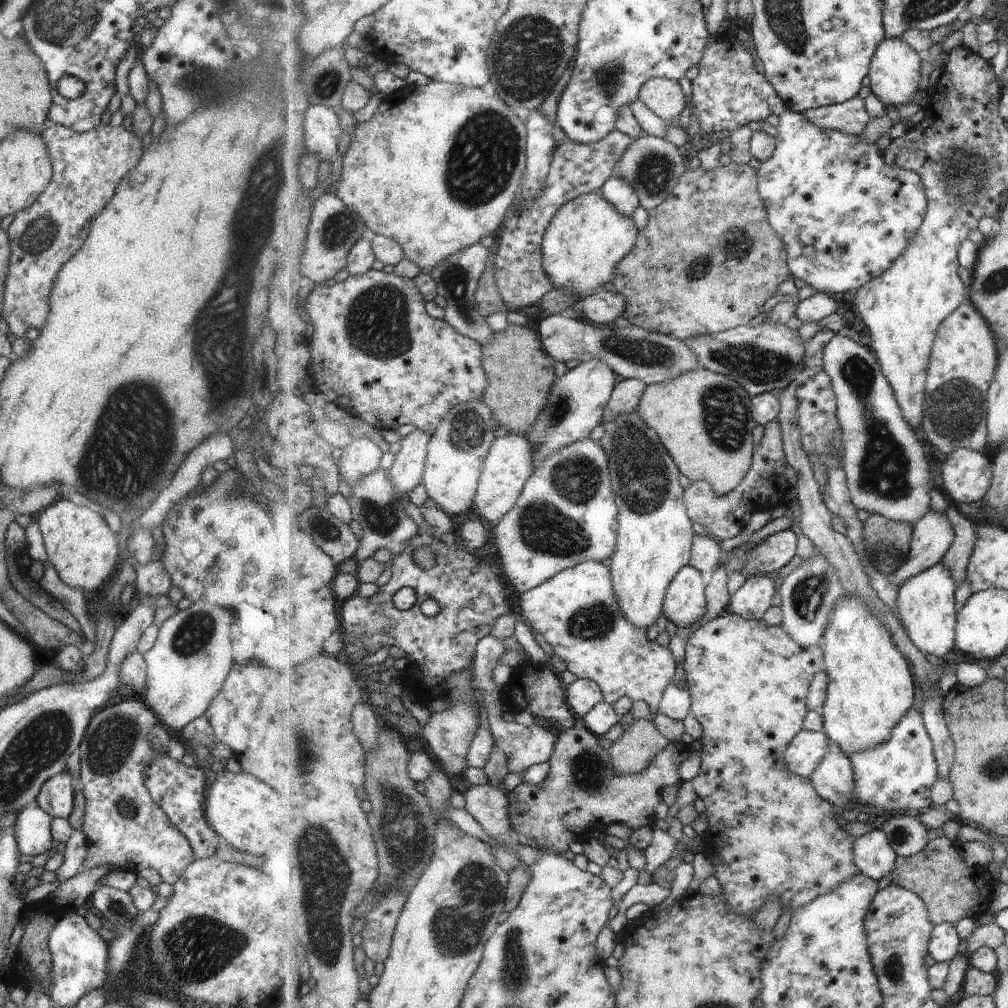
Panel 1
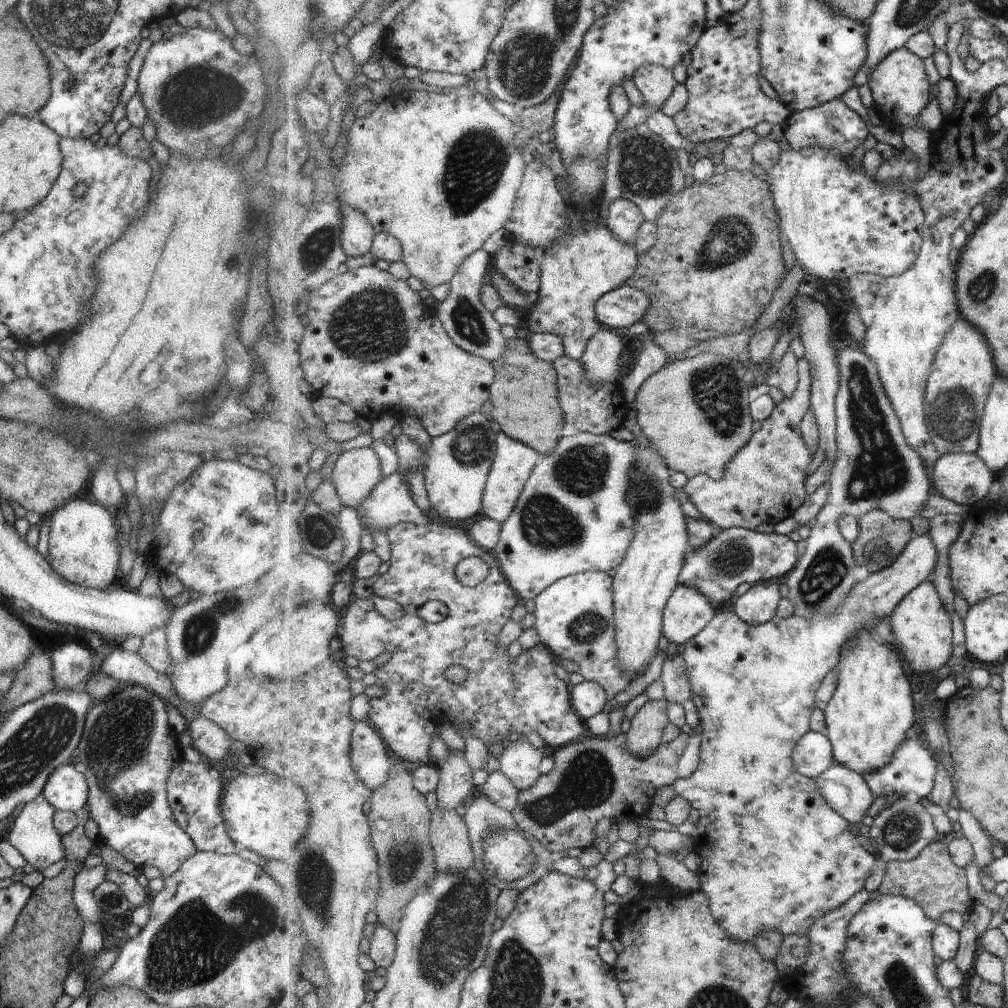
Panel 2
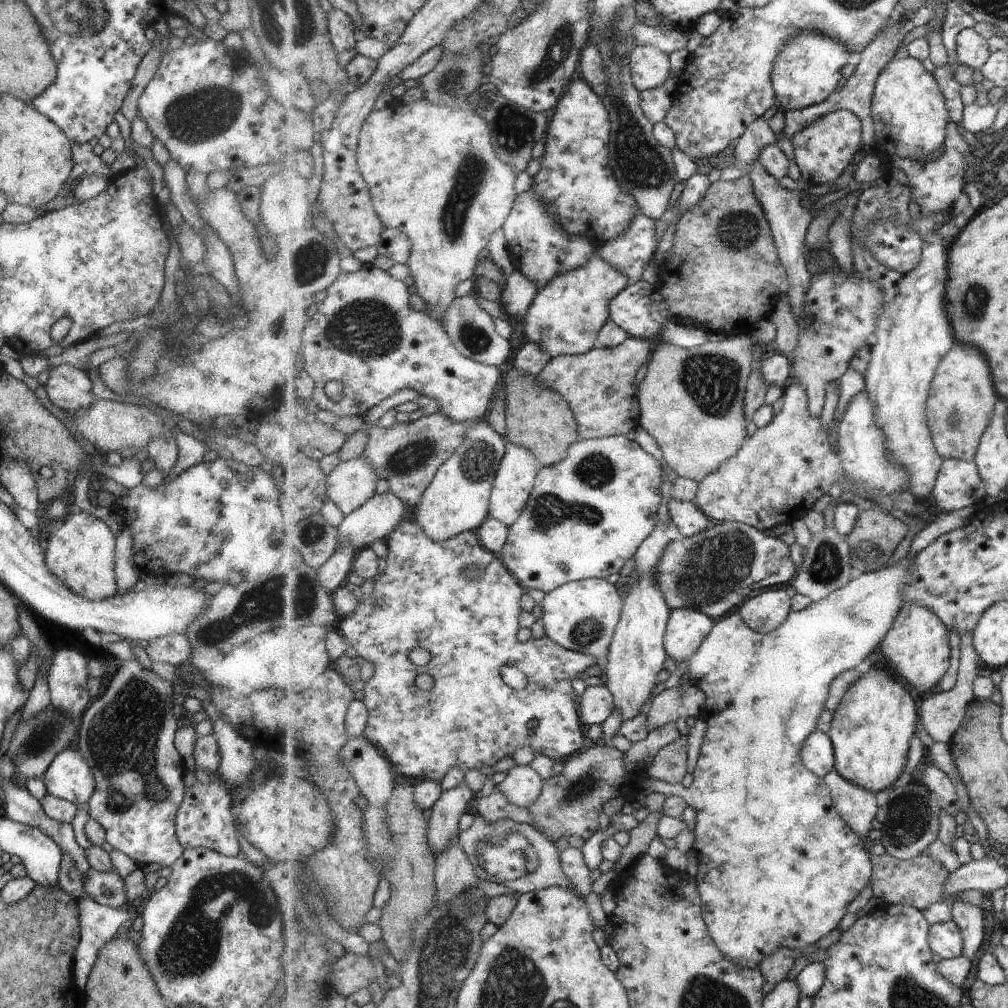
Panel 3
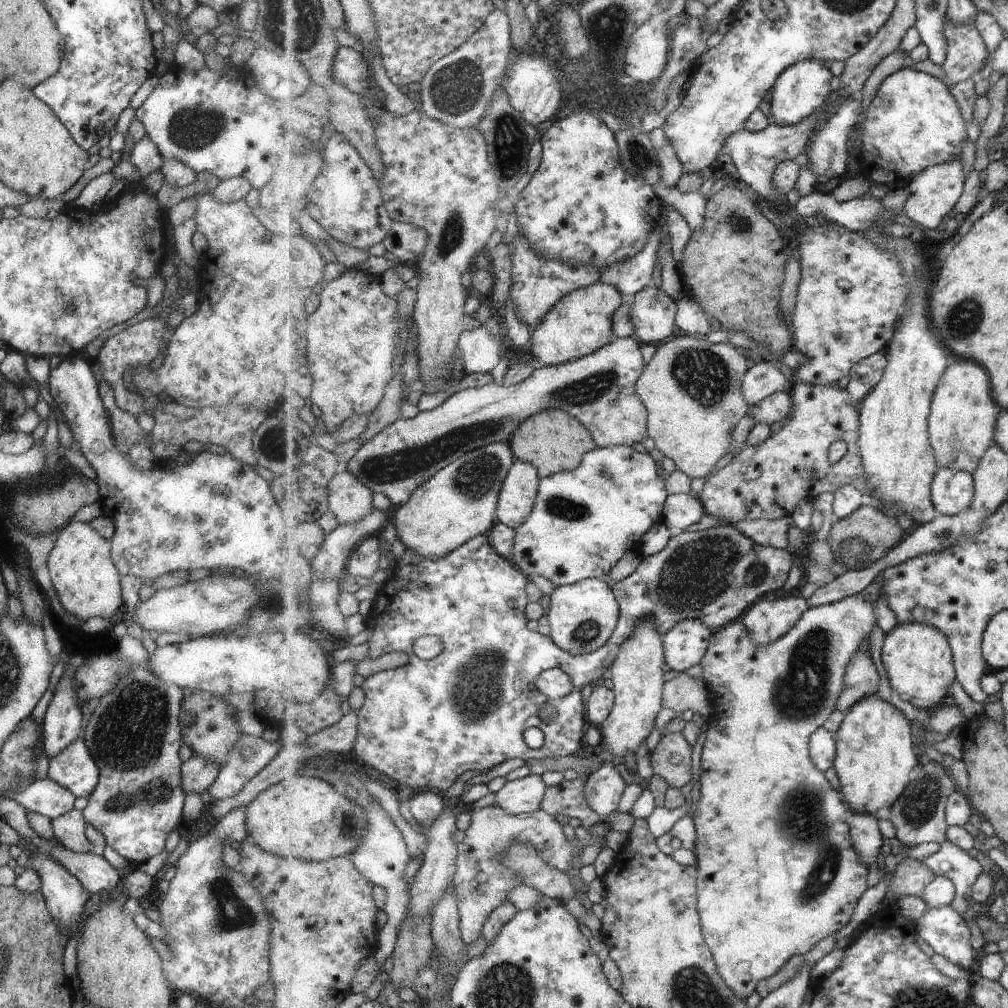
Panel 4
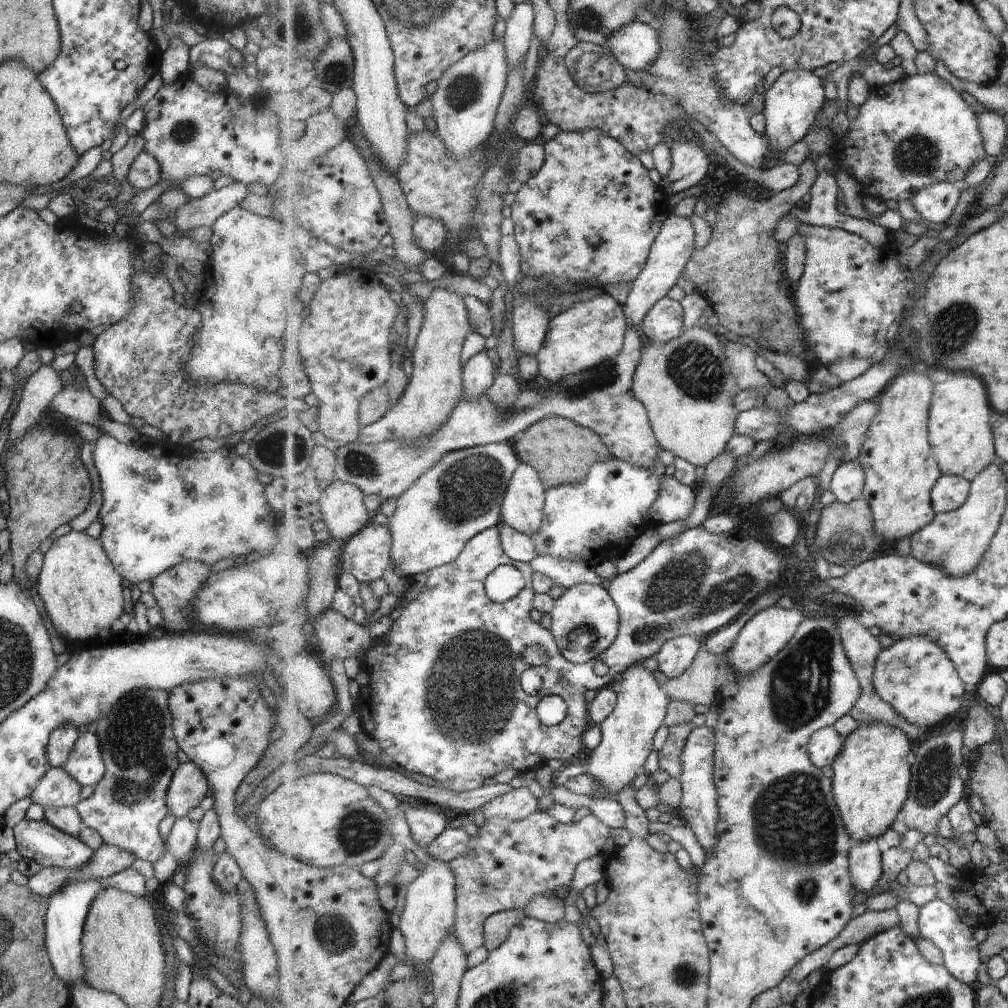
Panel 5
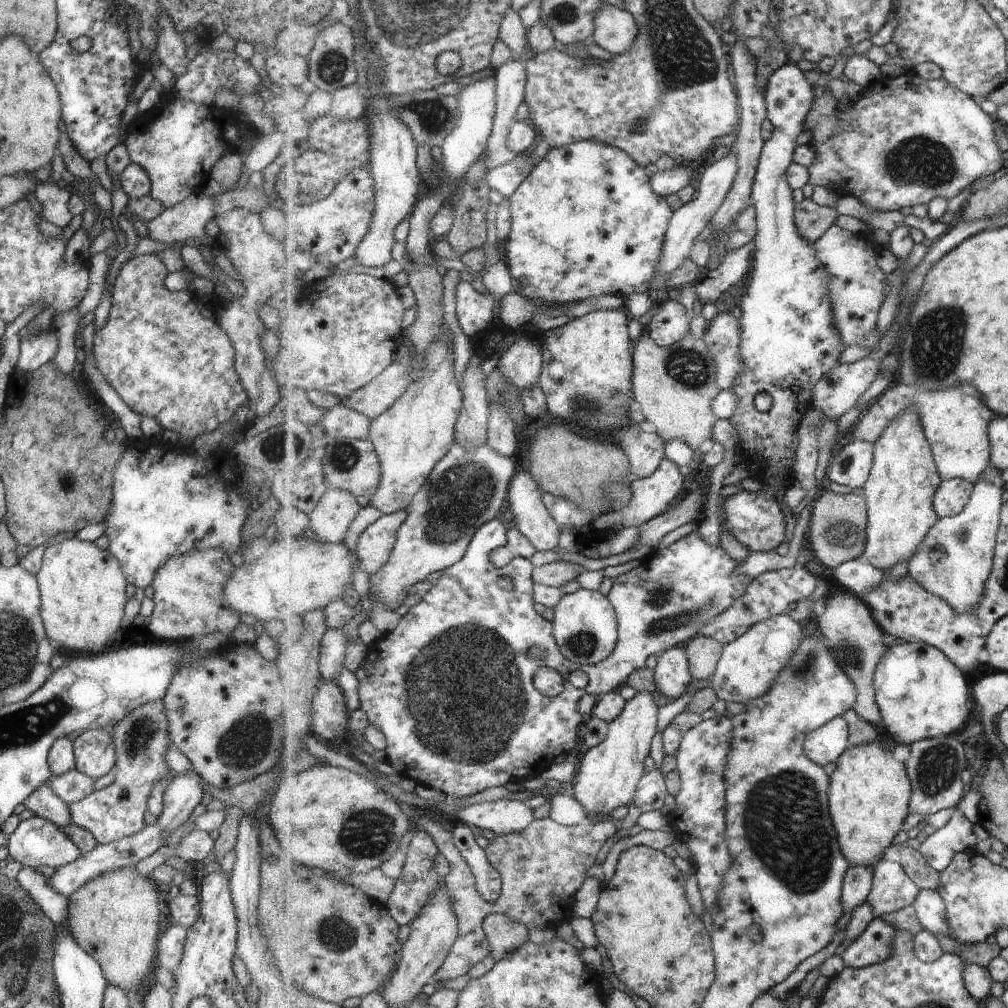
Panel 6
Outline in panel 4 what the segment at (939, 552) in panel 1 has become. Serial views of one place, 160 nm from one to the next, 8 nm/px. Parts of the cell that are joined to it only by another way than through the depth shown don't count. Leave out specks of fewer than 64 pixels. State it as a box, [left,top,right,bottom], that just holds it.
[693,595,877,1000]

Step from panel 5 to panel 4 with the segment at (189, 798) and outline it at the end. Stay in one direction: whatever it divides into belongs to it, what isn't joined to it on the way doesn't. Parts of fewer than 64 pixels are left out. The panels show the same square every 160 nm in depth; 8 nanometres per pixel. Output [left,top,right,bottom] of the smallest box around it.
[180,754,219,795]

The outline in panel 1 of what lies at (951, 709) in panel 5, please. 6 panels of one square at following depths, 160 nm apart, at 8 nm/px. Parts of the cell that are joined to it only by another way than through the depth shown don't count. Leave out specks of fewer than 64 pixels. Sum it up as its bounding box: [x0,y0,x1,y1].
[897,563,958,661]

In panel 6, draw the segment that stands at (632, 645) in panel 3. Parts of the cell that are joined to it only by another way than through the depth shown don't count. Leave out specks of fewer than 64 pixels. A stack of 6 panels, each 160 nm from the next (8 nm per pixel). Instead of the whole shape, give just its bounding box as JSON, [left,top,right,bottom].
[574,692,657,823]

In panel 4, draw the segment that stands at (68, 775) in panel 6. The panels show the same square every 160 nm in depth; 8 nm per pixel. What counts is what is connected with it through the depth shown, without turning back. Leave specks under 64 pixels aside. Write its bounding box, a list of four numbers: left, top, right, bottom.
[11,774,75,820]

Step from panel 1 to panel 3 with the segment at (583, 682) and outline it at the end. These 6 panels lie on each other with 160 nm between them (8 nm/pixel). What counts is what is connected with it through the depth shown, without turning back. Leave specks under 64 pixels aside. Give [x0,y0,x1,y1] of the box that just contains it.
[579,684,616,725]

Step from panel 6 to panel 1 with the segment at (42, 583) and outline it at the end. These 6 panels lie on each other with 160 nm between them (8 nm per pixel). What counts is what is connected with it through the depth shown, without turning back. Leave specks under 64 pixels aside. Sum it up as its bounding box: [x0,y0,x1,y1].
[37,496,118,592]

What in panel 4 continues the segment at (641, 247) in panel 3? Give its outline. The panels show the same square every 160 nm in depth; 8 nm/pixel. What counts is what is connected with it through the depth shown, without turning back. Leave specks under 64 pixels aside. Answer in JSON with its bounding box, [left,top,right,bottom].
[602,225,663,296]

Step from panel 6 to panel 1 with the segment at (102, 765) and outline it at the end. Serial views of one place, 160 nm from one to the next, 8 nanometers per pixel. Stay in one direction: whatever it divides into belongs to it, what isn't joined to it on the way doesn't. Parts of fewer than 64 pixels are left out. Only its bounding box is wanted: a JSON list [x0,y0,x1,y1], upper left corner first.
[33,770,73,818]

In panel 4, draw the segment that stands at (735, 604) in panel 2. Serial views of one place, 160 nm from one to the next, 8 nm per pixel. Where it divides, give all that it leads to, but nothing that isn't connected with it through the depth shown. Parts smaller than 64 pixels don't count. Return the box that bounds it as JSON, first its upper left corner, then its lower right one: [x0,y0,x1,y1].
[740,592,808,645]

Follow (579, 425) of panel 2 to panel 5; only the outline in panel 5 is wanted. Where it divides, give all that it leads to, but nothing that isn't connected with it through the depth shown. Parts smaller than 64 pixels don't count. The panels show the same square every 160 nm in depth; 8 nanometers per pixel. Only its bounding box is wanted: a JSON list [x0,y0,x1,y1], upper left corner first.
[335,325,665,500]

